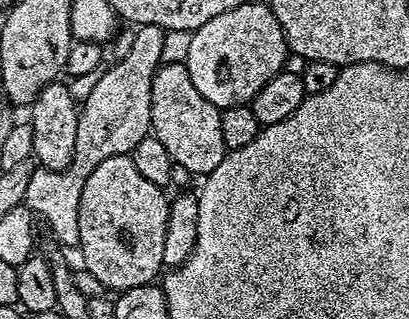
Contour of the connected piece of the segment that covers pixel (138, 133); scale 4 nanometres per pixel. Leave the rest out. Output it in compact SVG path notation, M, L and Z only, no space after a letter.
M153 24L139 26L130 53L111 64L112 67L101 74L94 90L81 102L74 155L67 168L62 173L54 173L52 169L41 165L33 168L24 196L25 205L40 221L42 219L48 224L57 246L68 251L79 246L76 212L81 205L86 179L95 167L106 159L131 154L134 147L149 134L150 91L153 75L163 62L164 43L165 30Z

